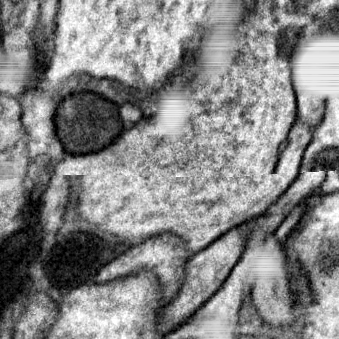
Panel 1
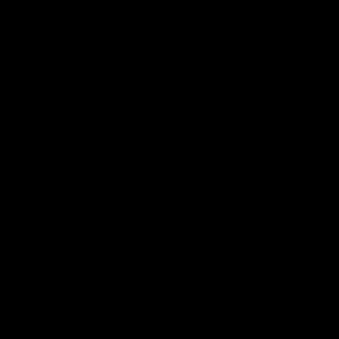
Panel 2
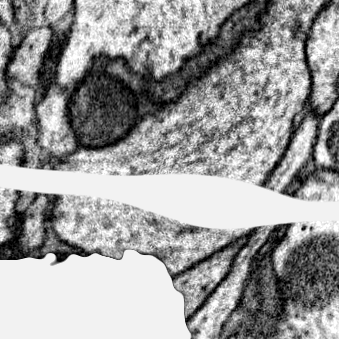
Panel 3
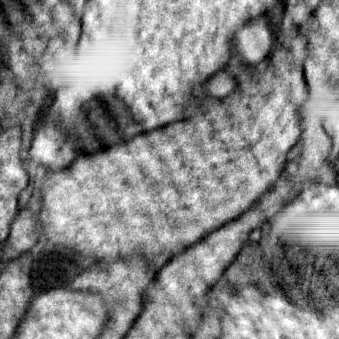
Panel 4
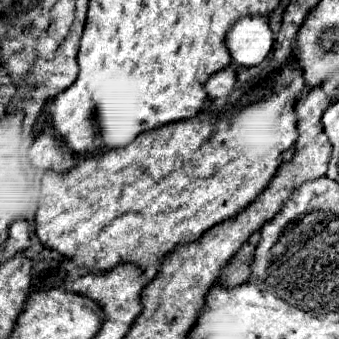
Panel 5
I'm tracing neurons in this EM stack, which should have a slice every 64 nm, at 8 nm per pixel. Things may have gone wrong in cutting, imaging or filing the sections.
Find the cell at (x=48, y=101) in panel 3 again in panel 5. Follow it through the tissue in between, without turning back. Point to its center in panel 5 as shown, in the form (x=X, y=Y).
(x=47, y=153)

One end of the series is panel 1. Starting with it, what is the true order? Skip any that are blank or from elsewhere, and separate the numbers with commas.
1, 3, 4, 5

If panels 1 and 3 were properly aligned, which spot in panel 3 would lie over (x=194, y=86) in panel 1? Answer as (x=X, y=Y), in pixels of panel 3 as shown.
(x=209, y=70)

